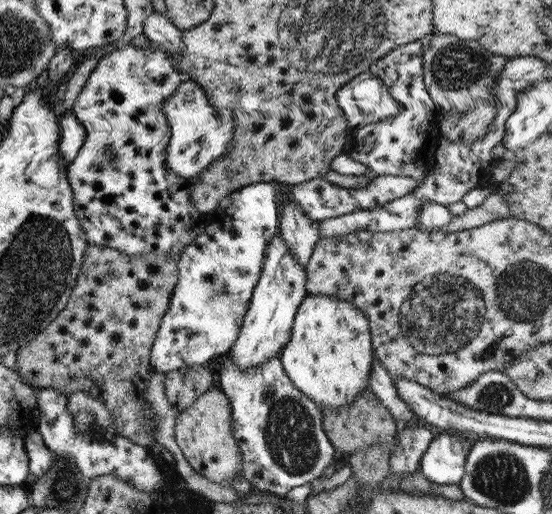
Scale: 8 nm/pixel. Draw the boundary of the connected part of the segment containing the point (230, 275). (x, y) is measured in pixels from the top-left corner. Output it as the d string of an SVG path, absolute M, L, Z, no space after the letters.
M250 182L219 199L214 210L205 215L201 233L185 246L177 258L177 283L150 351L149 363L153 371L166 373L192 365L207 368L209 361L219 355L226 355L237 337L253 288L261 276L265 248L271 236L277 233L279 200L283 198L283 194L287 194L284 185L275 182Z

